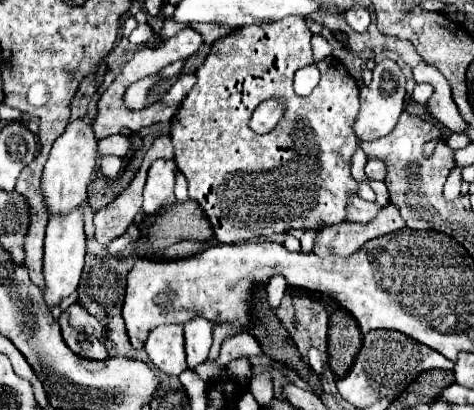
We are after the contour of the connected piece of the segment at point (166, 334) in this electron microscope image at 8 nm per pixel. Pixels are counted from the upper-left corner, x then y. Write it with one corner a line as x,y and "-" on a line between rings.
158,325
150,331
144,345
150,361
168,375
180,375
188,369
184,353
182,325

